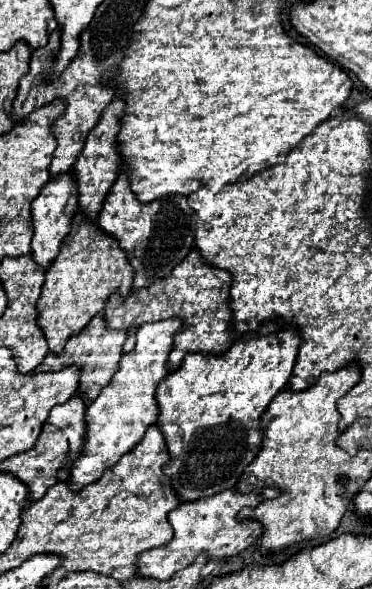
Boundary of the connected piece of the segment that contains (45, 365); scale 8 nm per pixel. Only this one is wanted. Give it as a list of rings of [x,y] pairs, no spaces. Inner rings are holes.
[[[97,315],[93,321],[89,321],[89,325],[81,333],[73,335],[67,341],[61,353],[49,353],[35,371],[61,371],[67,365],[79,365],[81,367],[79,393],[83,393],[87,401],[93,401],[101,393],[101,389],[109,383],[109,379],[117,373],[119,359],[121,359],[121,347],[127,337],[129,337],[127,329],[111,329],[105,323],[105,317]]]

